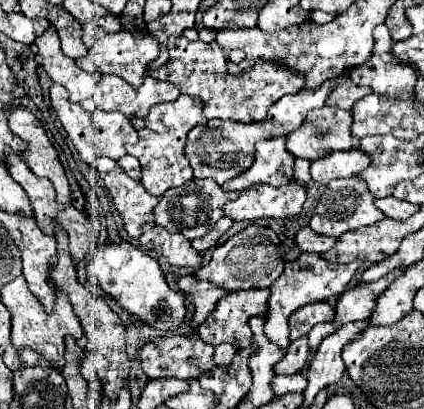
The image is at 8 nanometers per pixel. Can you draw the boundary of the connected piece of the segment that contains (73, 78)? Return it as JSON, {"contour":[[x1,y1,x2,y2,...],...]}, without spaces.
{"contour":[[49,27,41,37,37,37,35,45,39,49,39,61,43,69,55,83,61,83,69,91,71,103,81,103,93,95,101,75,79,69,75,61,61,51,55,27]]}

